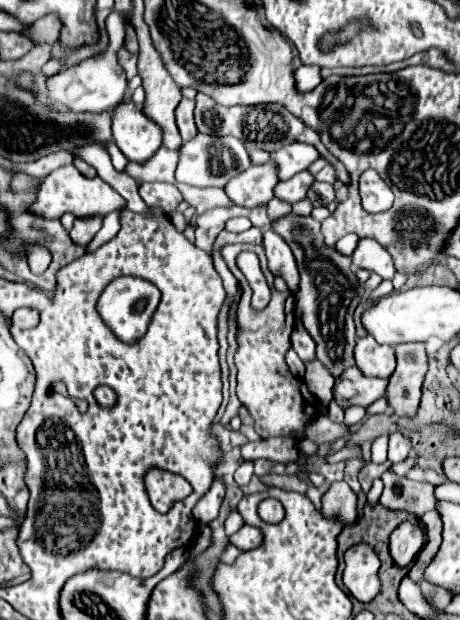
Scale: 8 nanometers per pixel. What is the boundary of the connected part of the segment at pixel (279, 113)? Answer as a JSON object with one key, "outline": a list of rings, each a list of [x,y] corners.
{"outline":[[[197,94],[197,106],[195,106],[195,124],[199,132],[213,134],[213,136],[235,136],[245,144],[251,144],[251,150],[259,148],[265,152],[275,152],[277,148],[291,144],[291,142],[303,142],[309,146],[315,146],[317,152],[331,162],[331,166],[337,172],[337,178],[343,184],[349,184],[345,166],[329,156],[329,150],[321,144],[317,132],[313,132],[309,126],[305,126],[301,120],[297,120],[291,112],[287,112],[281,104],[255,104],[255,106],[221,106],[207,94]]]}

